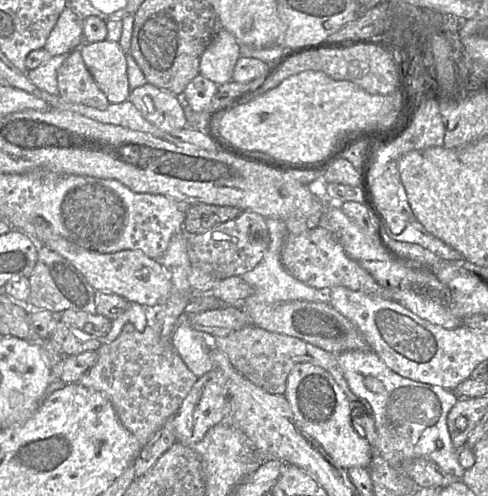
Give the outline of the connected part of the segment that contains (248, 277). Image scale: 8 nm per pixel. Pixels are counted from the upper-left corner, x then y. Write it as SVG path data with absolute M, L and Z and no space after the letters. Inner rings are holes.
M278 219L267 220L271 243L260 263L241 278L254 288L254 293L244 301L247 304L274 303L278 301L304 300L309 302L329 302L329 292L310 287L294 278L281 263L281 250L288 235L286 223Z

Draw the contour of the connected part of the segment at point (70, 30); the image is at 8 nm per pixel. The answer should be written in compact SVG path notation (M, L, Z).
M67 6L60 14L43 50L54 56L68 55L83 44L83 21Z

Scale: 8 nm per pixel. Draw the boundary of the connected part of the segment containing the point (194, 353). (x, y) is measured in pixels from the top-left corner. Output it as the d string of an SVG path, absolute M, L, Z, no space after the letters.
M183 320L172 336L172 344L186 365L197 377L201 377L213 369L209 351L214 347L211 335L196 331Z

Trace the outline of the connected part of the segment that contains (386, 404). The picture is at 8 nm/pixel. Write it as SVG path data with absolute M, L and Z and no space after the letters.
M371 349L348 351L337 355L338 363L351 391L372 408L376 429L377 452L394 469L404 472L416 458L433 460L442 470L461 479L465 469L459 463L459 451L455 449L447 427L447 416L459 397L443 387L413 381L392 371Z

